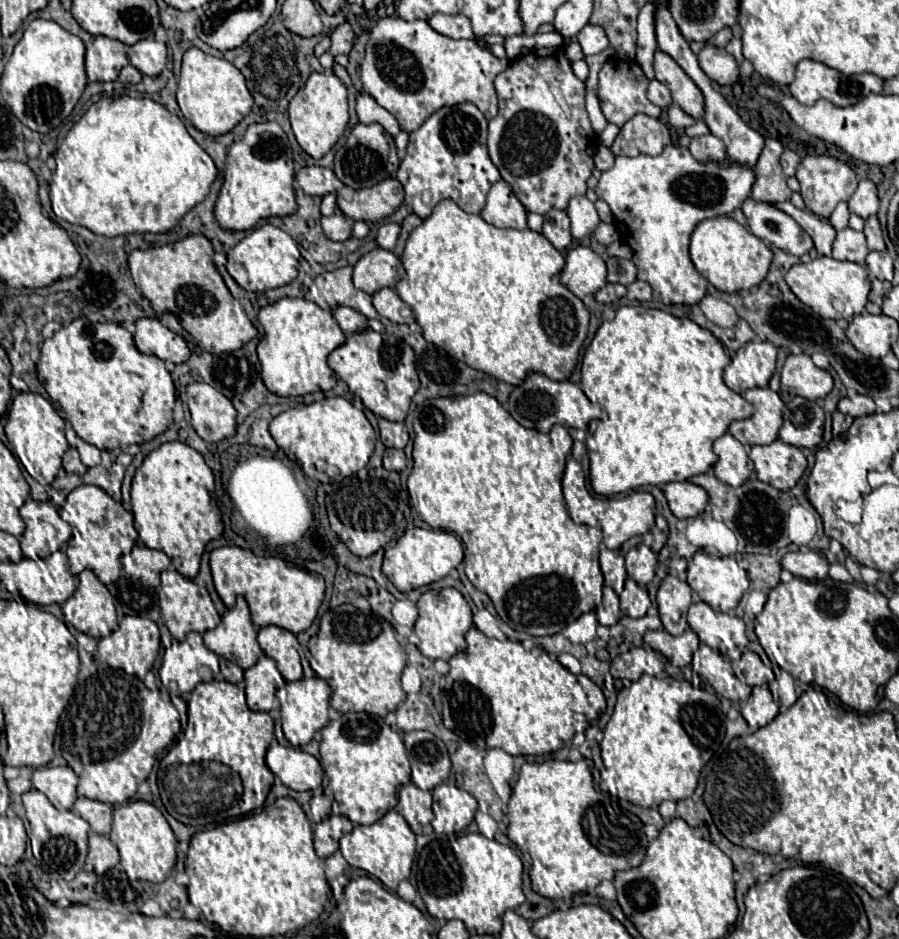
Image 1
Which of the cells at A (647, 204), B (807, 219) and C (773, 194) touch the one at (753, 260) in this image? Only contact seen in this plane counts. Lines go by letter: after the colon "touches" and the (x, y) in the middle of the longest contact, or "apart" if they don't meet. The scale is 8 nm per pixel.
A: touches (689, 245)
B: apart
C: apart

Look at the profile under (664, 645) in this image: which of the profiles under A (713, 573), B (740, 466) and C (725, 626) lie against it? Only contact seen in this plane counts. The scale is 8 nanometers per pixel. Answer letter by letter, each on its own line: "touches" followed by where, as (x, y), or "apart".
A: apart
B: apart
C: touches (694, 633)

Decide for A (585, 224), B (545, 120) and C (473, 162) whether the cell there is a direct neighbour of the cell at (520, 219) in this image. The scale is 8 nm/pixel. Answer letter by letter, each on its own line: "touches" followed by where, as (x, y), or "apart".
A: apart
B: touches (515, 195)
C: touches (486, 195)

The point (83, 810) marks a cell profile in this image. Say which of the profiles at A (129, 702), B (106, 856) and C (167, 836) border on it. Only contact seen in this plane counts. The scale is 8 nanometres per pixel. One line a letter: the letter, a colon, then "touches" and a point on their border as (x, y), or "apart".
A: touches (100, 801)
B: touches (98, 833)
C: touches (111, 820)

